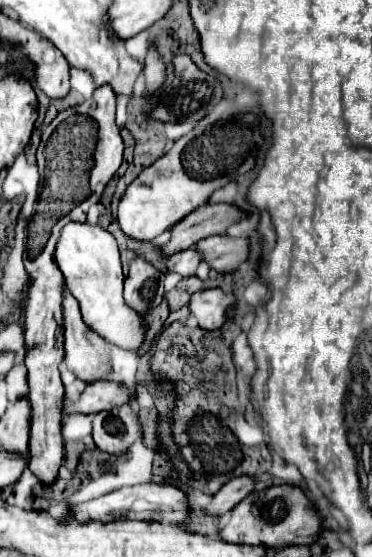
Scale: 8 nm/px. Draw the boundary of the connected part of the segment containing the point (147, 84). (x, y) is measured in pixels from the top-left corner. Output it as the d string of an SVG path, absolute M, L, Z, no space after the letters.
M151 48L147 58L145 58L145 70L139 75L134 84L133 95L141 96L144 91L147 94L153 94L155 90L161 88L163 80L165 80L165 66L163 66L159 54Z

